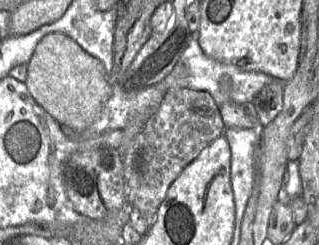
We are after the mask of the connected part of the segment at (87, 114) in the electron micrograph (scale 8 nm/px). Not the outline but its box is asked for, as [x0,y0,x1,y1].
[25,32,112,131]

